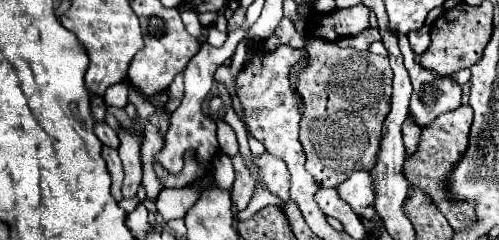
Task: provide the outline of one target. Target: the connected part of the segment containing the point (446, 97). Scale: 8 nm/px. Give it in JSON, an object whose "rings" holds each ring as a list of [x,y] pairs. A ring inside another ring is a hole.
{"rings":[[[399,34],[398,43],[413,83],[413,97],[409,111],[419,123],[419,127],[429,125],[441,113],[457,109],[461,105],[461,85],[451,77],[441,77],[433,71],[423,69],[417,63],[417,55],[409,47],[407,35]]]}

